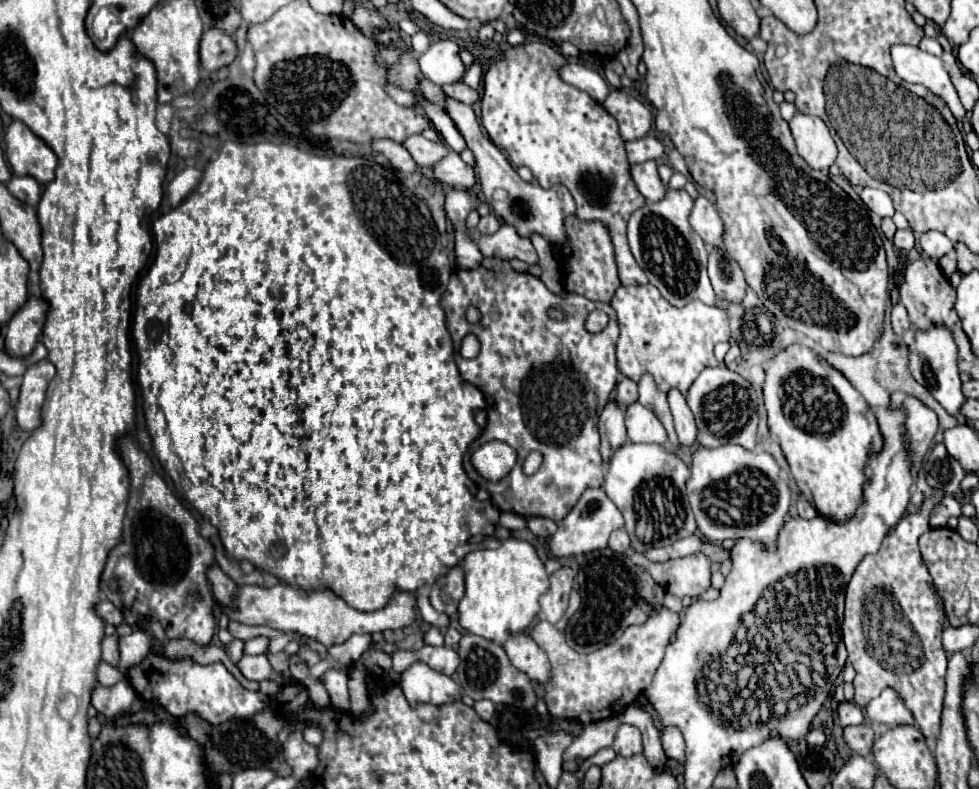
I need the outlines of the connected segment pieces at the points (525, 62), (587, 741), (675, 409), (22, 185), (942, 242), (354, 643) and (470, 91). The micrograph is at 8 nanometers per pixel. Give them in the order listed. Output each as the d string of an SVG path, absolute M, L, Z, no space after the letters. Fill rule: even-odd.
M543 41L525 43L517 47L505 49L503 61L491 61L487 73L485 73L485 87L483 87L483 99L481 99L481 121L485 131L489 133L489 139L507 155L509 163L517 169L521 165L529 167L533 177L539 181L543 189L549 189L557 183L565 185L575 203L577 203L577 217L585 221L603 221L613 237L615 247L615 261L619 267L619 279L621 285L645 285L647 277L643 269L637 265L635 257L631 255L629 243L627 243L627 221L631 213L645 205L645 197L637 191L635 183L629 177L629 161L623 149L623 139L619 135L619 123L615 117L611 117L603 105L599 105L595 99L591 99L587 93L579 91L577 87L567 85L559 77L559 67L567 63L567 59L557 53L553 47L549 47Z
M615 717L611 719L603 719L603 721L595 721L595 723L589 723L585 727L585 731L581 735L577 735L573 739L573 743L565 749L563 753L563 759L565 761L573 761L573 759L589 759L593 757L599 749L603 747L611 747L613 745L613 737L615 737L615 731L621 723L615 721Z
M673 389L667 393L667 401L669 401L671 413L673 413L679 443L685 447L691 447L697 441L697 425L695 425L695 419L691 415L691 409L685 403L685 397Z
M13 175L7 181L7 189L27 205L37 205L37 201L39 201L39 183L35 179L31 179L29 175L25 175L25 177Z
M927 231L919 237L919 243L921 243L921 249L925 255L933 257L933 259L939 259L943 255L947 255L949 251L953 251L953 243L947 235L943 235L941 231Z
M365 633L365 635L351 635L345 643L331 645L327 651L337 663L349 667L353 661L359 661L359 657L369 649L369 645L371 645L371 635Z
M463 81L443 85L443 91L445 91L447 97L453 97L453 99L457 99L461 103L469 103L469 105L473 105L479 99L479 93L473 87L467 87Z

